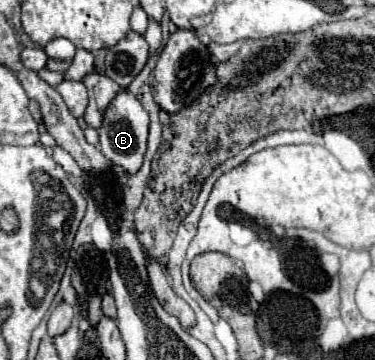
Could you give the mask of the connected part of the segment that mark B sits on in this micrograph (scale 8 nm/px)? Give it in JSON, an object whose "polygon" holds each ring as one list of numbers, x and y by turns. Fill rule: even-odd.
{"polygon":[[121,89,115,99,107,105,105,115,103,115,103,125,99,127,99,143,101,143,101,151,103,155,117,167,121,167,125,173,137,173,141,163,143,163,143,155,145,155,145,147,149,134,149,115,143,109,143,105,139,103,139,99,127,91]]}

